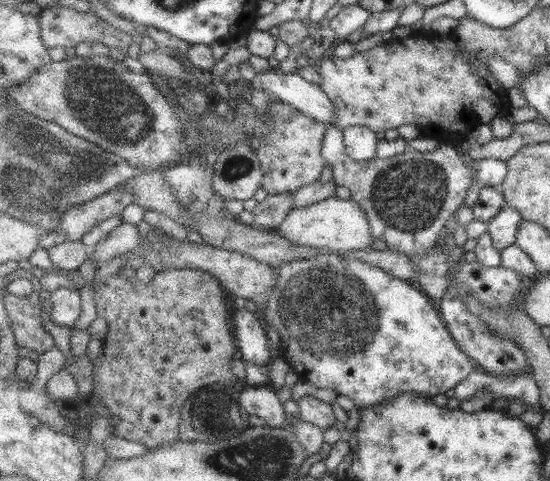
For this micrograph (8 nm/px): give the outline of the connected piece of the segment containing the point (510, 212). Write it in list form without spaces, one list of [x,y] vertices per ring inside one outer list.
[[[505,205],[490,221],[488,232],[491,234],[494,246],[499,251],[502,252],[517,243],[517,234],[522,221],[521,213],[509,205]]]

